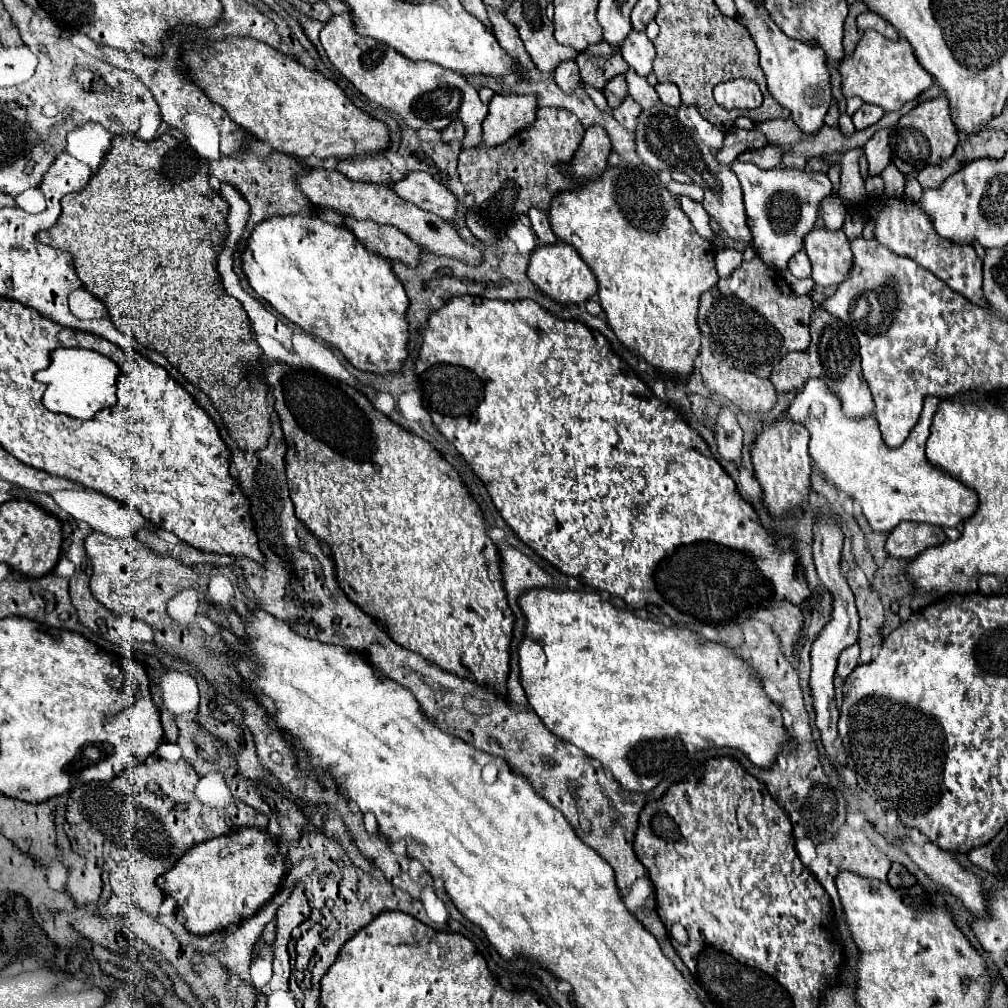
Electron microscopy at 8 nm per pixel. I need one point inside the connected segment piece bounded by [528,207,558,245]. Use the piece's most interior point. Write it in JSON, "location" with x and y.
{"location":[540,225]}

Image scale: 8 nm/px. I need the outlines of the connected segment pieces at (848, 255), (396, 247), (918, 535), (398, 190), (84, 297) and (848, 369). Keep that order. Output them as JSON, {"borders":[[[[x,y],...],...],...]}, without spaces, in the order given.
{"borders":[[[[812,229],[804,237],[804,249],[810,257],[812,279],[816,285],[840,285],[846,279],[852,267],[852,251],[842,229],[836,233],[828,229]]],[[[344,215],[344,223],[352,233],[374,253],[380,253],[388,261],[402,261],[406,265],[416,265],[420,247],[400,233],[396,227],[380,225],[374,221],[358,221]]],[[[900,523],[886,541],[886,553],[896,559],[916,559],[928,547],[942,545],[946,535],[940,527]]],[[[410,171],[402,181],[390,183],[390,189],[402,199],[412,201],[424,211],[436,213],[438,217],[450,221],[456,213],[456,197],[444,185],[432,179],[426,171]]],[[[84,287],[72,291],[68,299],[70,299],[70,311],[80,319],[106,317],[106,307],[102,305],[102,301],[92,297],[92,293],[86,291]]],[[[816,307],[810,317],[810,345],[804,351],[798,353],[788,353],[778,365],[774,365],[770,381],[778,393],[788,393],[788,391],[800,391],[804,381],[816,377],[822,379],[832,393],[842,403],[844,415],[852,419],[864,419],[874,413],[874,401],[870,395],[870,389],[862,377],[860,369],[860,353],[858,353],[858,341],[848,325],[844,325],[838,317],[830,315],[826,309]]]]}

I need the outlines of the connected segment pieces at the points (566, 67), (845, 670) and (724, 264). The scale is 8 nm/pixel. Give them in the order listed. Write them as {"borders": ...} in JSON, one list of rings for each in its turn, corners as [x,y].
{"borders":[[[[564,61],[564,63],[560,63],[558,69],[554,71],[554,79],[556,79],[556,85],[564,93],[572,95],[580,87],[580,73],[578,73],[576,61]]],[[[852,645],[852,647],[848,647],[848,649],[844,649],[840,653],[836,675],[842,677],[842,679],[846,679],[856,665],[858,665],[858,645]]],[[[724,249],[716,253],[716,269],[720,277],[728,277],[744,261],[742,253],[736,249]]]]}

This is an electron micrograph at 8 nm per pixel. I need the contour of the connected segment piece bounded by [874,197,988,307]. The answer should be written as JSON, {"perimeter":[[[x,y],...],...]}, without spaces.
{"perimeter":[[[884,199],[882,209],[876,211],[876,229],[874,237],[892,249],[898,255],[914,259],[924,269],[932,271],[938,279],[944,279],[954,291],[964,295],[968,301],[980,307],[988,307],[982,295],[982,261],[976,257],[974,247],[970,245],[952,245],[950,241],[944,241],[936,235],[928,215],[922,211],[920,203],[914,203],[910,199]]]}

